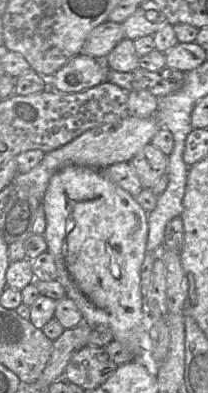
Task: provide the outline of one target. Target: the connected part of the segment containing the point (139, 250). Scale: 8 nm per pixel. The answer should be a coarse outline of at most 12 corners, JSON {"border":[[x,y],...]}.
{"border":[[69,165],[42,199],[57,281],[151,362],[148,213]]}

